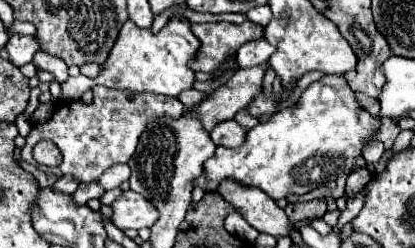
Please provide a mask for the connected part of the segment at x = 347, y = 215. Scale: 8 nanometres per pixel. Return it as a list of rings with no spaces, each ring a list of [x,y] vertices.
[[[357,192],[353,198],[349,198],[347,200],[347,208],[341,212],[341,218],[339,218],[339,222],[337,222],[337,226],[334,226],[333,229],[337,230],[337,232],[341,232],[343,230],[343,226],[347,224],[347,222],[351,222],[357,214],[359,214],[359,210],[363,208],[363,194],[361,192]]]

